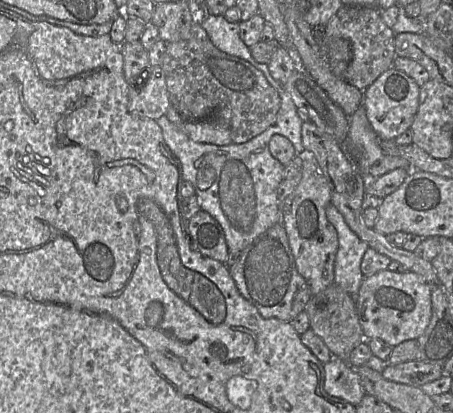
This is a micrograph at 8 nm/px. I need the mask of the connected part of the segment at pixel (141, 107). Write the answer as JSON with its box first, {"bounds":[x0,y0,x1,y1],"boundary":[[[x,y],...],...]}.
{"bounds":[129,65,171,120],"boundary":[[[149,65],[145,84],[129,86],[129,110],[136,116],[157,120],[171,106],[165,75],[160,65]]]}

